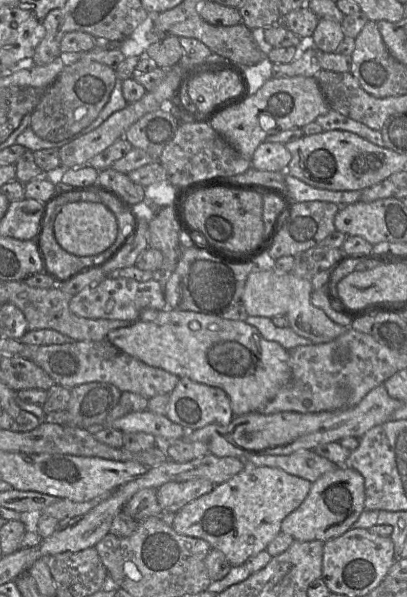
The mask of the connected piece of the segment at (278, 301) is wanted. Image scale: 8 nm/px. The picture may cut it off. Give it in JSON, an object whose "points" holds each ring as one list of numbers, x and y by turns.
{"points":[[275,264,274,270,258,270,248,275,241,303,244,305,249,316,263,316,269,318,284,316,289,321,289,327,298,335,311,340,313,344,327,343,340,336,349,327,343,327,335,323,323,310,315,307,311,302,312,292,313,287,309,279,301,278,293,272,277,272]]}

